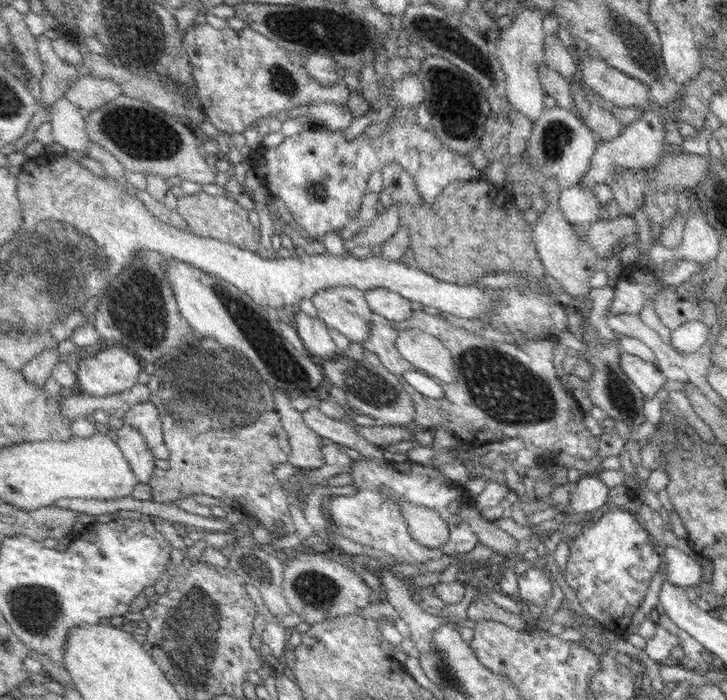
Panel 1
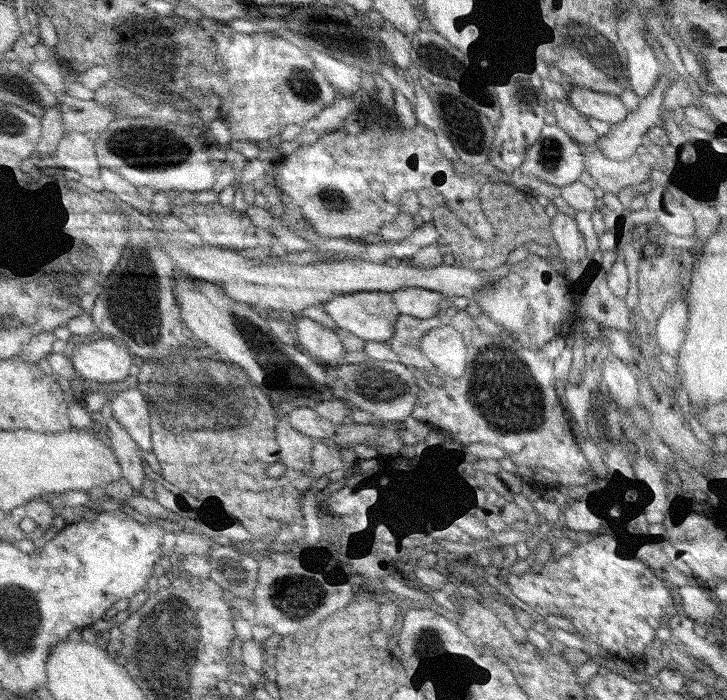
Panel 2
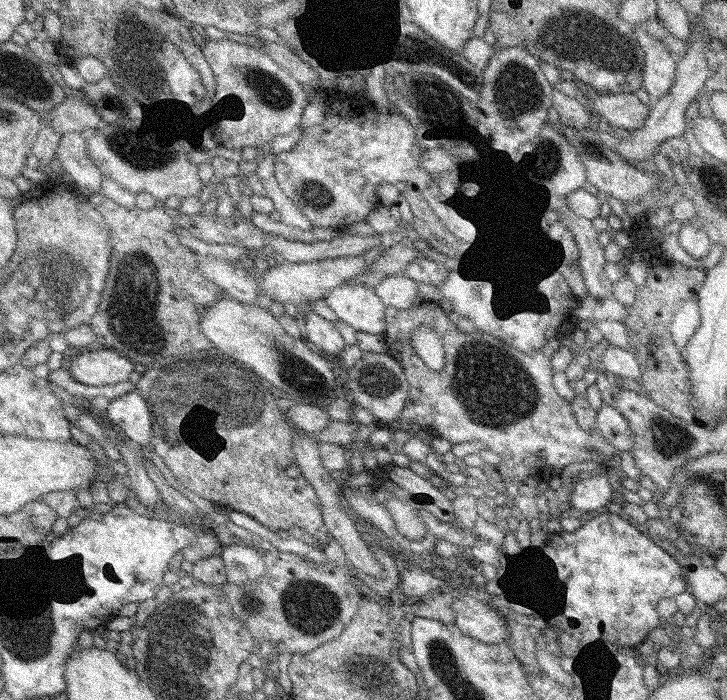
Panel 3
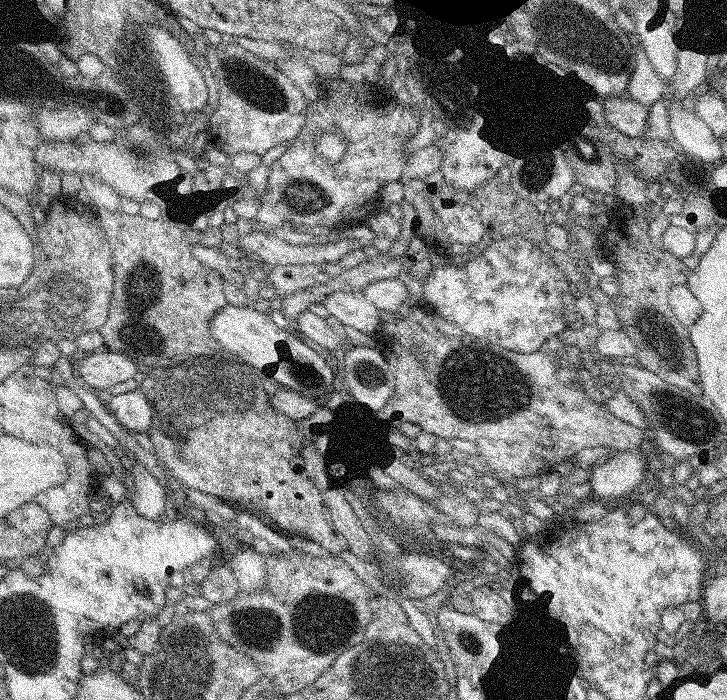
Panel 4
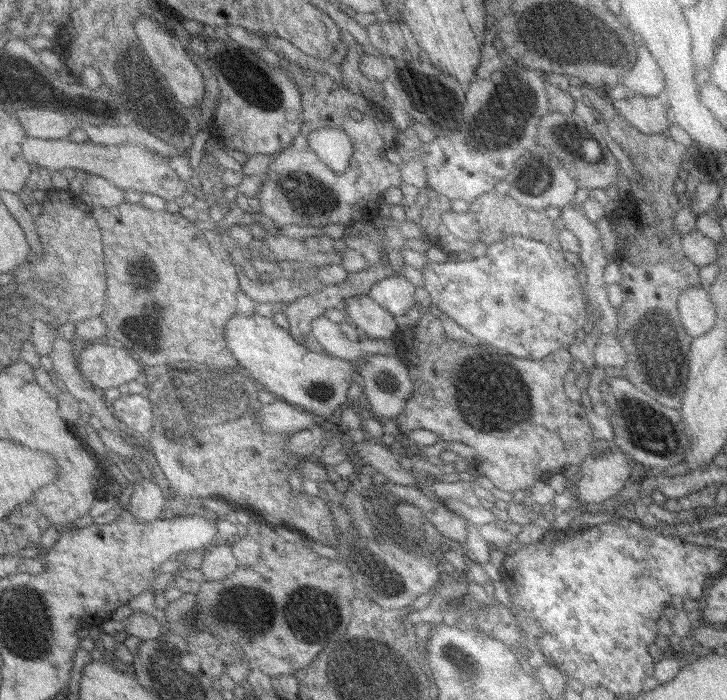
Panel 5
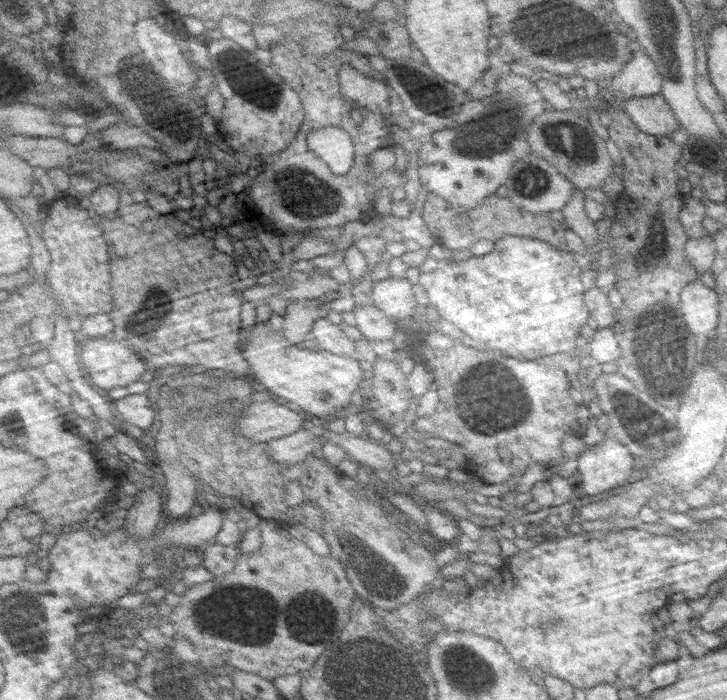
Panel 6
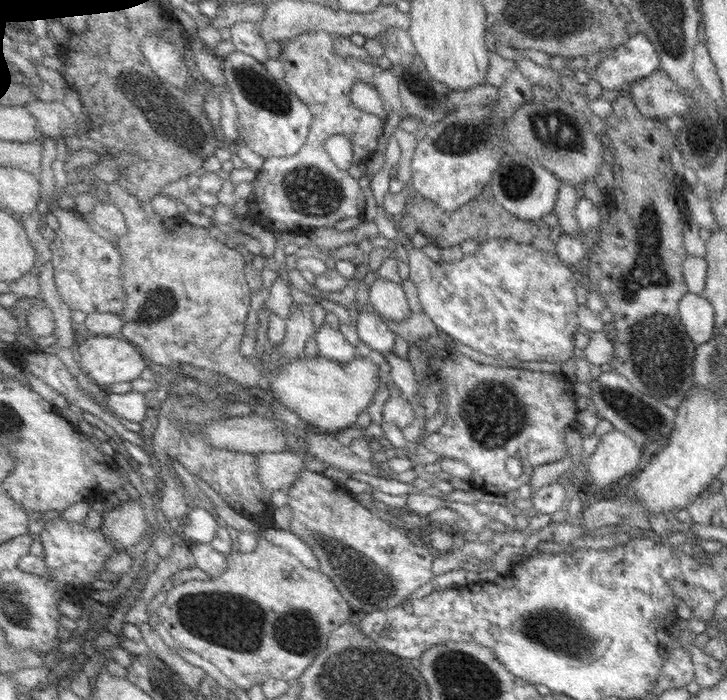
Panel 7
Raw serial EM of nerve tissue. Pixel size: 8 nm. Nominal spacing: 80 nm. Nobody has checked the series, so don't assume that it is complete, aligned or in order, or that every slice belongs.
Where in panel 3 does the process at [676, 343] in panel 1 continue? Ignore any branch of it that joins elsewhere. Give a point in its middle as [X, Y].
[686, 318]

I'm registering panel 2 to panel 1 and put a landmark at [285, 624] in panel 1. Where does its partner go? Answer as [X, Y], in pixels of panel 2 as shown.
[262, 632]

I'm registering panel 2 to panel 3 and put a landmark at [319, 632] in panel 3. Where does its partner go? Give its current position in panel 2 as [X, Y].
[308, 624]

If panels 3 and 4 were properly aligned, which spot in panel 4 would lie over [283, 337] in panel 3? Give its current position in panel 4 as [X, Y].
[274, 331]

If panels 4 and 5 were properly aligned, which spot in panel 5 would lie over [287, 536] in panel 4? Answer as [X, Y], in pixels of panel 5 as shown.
[281, 532]

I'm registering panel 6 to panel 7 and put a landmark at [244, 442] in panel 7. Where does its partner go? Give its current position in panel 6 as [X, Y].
[247, 430]

